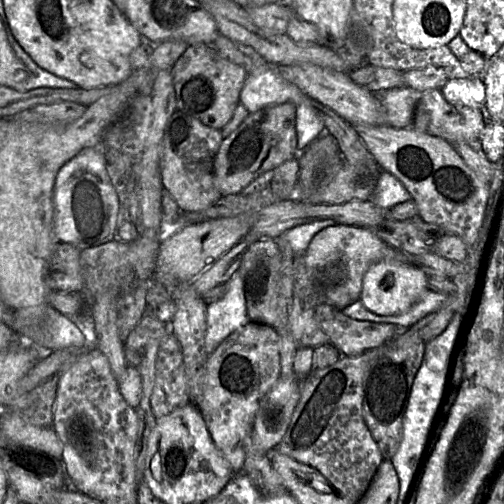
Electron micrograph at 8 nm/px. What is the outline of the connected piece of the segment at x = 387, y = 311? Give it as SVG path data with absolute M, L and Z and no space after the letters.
M382 260L369 267L363 278L360 301L378 315L398 315L409 310L428 289L428 275L419 267L401 261Z

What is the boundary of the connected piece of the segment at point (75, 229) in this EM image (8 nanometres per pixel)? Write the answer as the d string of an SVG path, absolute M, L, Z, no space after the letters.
M102 146L83 148L59 169L55 179L53 201L54 233L58 241L84 249L117 238L121 206L107 171Z

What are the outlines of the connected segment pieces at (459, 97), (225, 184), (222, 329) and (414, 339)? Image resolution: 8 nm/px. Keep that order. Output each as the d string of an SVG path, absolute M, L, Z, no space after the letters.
M478 77L449 79L443 85L442 93L453 104L478 109L485 107L485 85Z
M286 102L250 112L239 127L225 137L214 159L216 186L222 196L240 194L253 180L284 162L298 159L296 107Z
M239 270L226 284L224 297L207 305L207 354L211 354L230 334L251 322L247 314L245 281Z
M408 327L404 332L373 348L375 360L365 378L362 412L364 421L384 459L391 460L400 446L403 418L415 375L424 358L425 344L417 330Z

